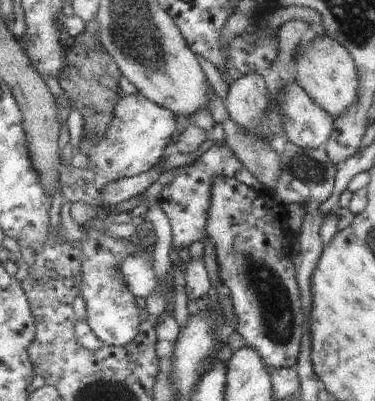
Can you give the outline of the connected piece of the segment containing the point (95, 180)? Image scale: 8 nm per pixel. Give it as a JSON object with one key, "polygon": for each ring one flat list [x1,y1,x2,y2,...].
{"polygon":[[142,92,134,94,121,93,114,107,114,119,110,121,110,127,100,143,92,143,90,137,83,135,78,150,90,159,88,167,76,168,71,165,61,165,60,171,61,191,65,199,71,203,81,201,100,207,102,205,102,193,106,185,142,175,156,167,166,147,172,143,174,135,178,133,178,119,176,114,169,109,154,103]]}

